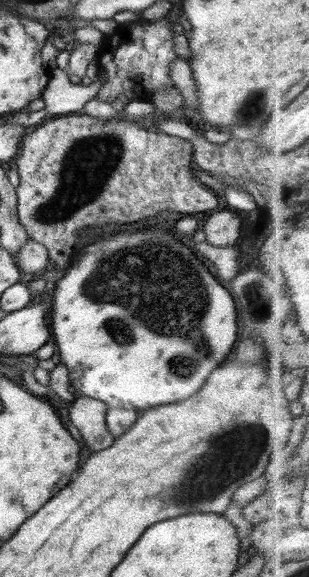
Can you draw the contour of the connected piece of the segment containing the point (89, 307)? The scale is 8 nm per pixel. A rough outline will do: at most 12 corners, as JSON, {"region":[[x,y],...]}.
{"region":[[173,234],[72,256],[49,325],[108,408],[193,396],[231,294]]}

